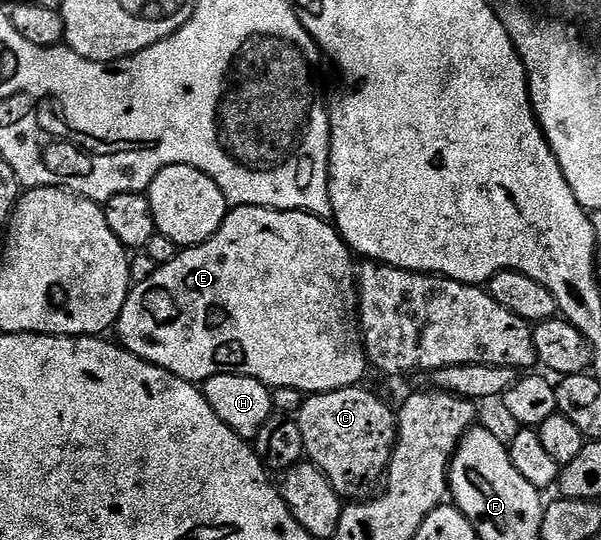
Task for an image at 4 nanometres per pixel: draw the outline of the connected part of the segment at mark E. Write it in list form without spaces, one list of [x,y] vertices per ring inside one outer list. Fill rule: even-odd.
[[[234,206],[227,211],[220,230],[211,240],[206,240],[193,248],[179,251],[178,257],[167,264],[160,264],[144,282],[134,284],[118,315],[117,339],[121,347],[127,348],[141,360],[160,366],[172,374],[191,382],[204,382],[222,372],[251,376],[267,388],[291,388],[303,394],[315,392],[335,392],[341,388],[352,388],[363,383],[368,369],[366,349],[362,342],[362,329],[358,318],[358,282],[356,279],[355,257],[346,246],[346,241],[338,233],[329,219],[314,216],[310,212],[279,212],[277,208],[256,206]]]

